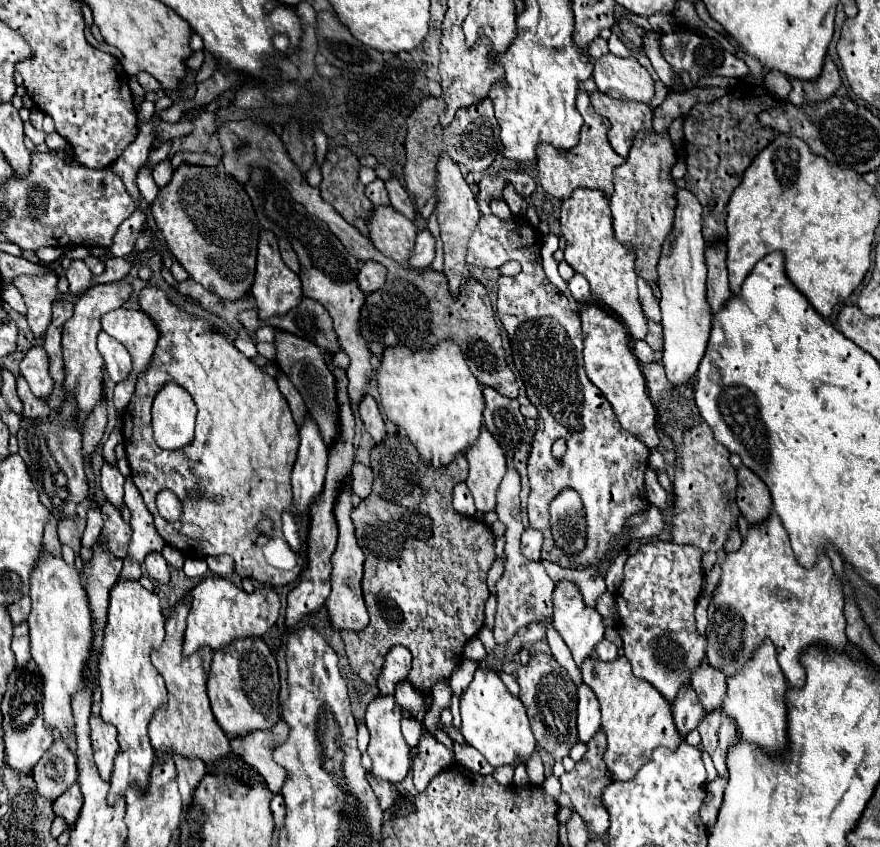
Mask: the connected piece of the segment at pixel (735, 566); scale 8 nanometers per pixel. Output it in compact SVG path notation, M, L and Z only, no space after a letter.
M775 511L759 525L749 525L741 549L727 553L721 561L721 581L709 603L707 659L725 675L735 675L765 637L773 641L777 661L791 687L803 685L805 673L799 655L809 645L829 645L837 651L847 645L839 575L823 551L811 569L801 567Z

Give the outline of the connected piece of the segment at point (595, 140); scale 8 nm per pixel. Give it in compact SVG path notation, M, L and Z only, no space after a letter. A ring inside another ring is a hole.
M579 91L577 95L577 111L585 119L585 125L579 135L579 143L571 147L571 151L559 151L551 145L539 147L539 159L537 159L537 177L541 187L555 199L567 199L573 189L577 187L587 187L587 189L601 189L607 197L613 193L613 171L619 167L625 159L619 157L609 141L607 141L607 129L609 123L603 119L595 109L591 107L589 95L585 91Z

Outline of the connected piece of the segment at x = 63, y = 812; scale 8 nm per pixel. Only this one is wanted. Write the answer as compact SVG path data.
M71 785L63 795L59 795L59 799L55 799L53 803L53 811L55 815L61 815L67 825L73 825L75 819L79 817L79 809L81 809L81 791L79 785Z

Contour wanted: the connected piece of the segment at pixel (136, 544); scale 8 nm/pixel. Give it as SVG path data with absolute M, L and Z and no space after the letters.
M131 477L125 481L125 505L131 511L131 543L129 543L129 555L137 561L143 561L151 552L164 548L166 543L163 537L155 531L153 515L145 507L139 489L131 481Z

